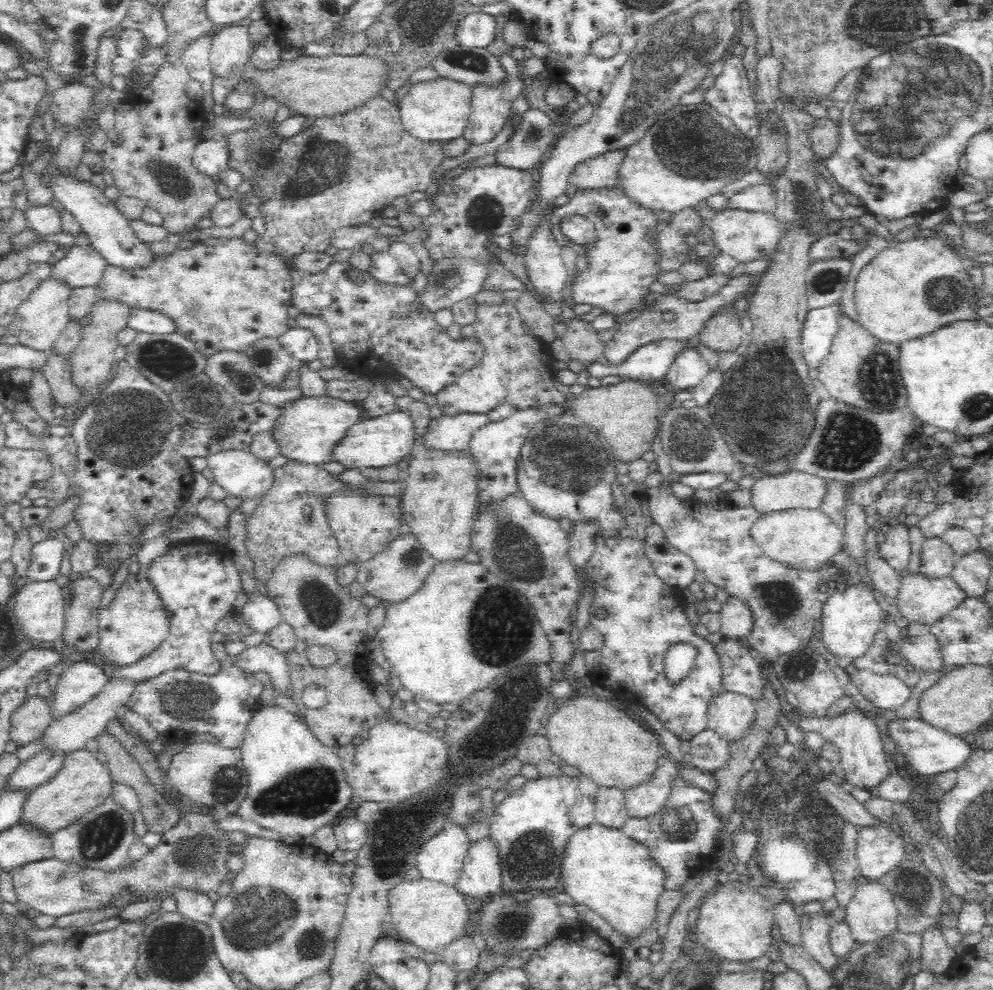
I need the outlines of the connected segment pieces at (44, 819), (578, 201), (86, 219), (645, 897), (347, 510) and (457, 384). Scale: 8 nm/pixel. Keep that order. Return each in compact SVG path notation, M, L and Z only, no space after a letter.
M81 749L64 756L56 774L26 793L20 808L17 825L33 836L51 838L56 832L76 823L84 814L100 806L111 794L111 776L96 758L94 752Z
M620 187L599 191L577 190L567 204L555 208L552 214L552 235L560 246L567 244L562 224L572 216L582 216L588 220L600 234L600 242L595 247L587 246L589 266L570 282L570 300L574 304L603 308L616 316L640 306L642 298L652 291L656 285L655 278L660 274L656 270L659 259L652 256L649 244L642 236L645 226L652 225L656 217L652 212L633 204L624 191L620 191Z
M74 176L62 179L53 186L53 196L62 203L64 209L82 226L83 233L87 235L91 248L100 254L107 264L123 268L135 268L148 264L151 250L139 241L135 233L129 228L126 219L105 196L98 187L88 182L79 182Z
M596 820L577 829L565 841L557 874L558 890L566 892L577 904L584 904L597 912L630 939L638 938L644 928L651 927L650 920L655 918L654 904L664 890L664 875L648 847L631 840L620 829L599 824Z
M342 488L323 495L321 504L324 520L340 544L336 564L333 566L336 572L340 570L340 567L347 564L357 567L359 564L368 562L377 554L384 552L388 545L401 533L401 508L398 496L370 496L360 494L353 489Z
M476 302L476 318L471 323L474 329L473 337L480 344L482 356L480 361L465 369L460 376L436 392L436 404L442 413L456 412L484 412L496 408L498 404L510 403L518 407L518 410L529 408L543 410L544 407L556 407L556 410L570 412L573 405L572 395L564 394L554 387L554 374L548 366L554 362L553 357L534 336L527 336L522 329L524 322L513 302L502 304L488 304L488 302Z

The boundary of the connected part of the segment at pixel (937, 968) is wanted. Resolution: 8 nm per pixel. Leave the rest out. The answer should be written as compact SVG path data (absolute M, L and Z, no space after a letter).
M930 928L923 932L922 968L932 973L945 972L959 955L959 948L952 948L940 928Z

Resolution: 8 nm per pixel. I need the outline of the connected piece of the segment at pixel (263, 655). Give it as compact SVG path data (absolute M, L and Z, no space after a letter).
M260 640L258 644L252 646L245 646L240 654L231 656L230 663L242 672L266 672L272 679L276 693L289 694L287 660L265 640Z

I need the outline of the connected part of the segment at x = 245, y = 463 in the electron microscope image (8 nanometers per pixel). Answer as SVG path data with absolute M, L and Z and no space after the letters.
M221 450L206 456L206 462L218 486L243 500L262 497L272 484L272 467L247 450Z

